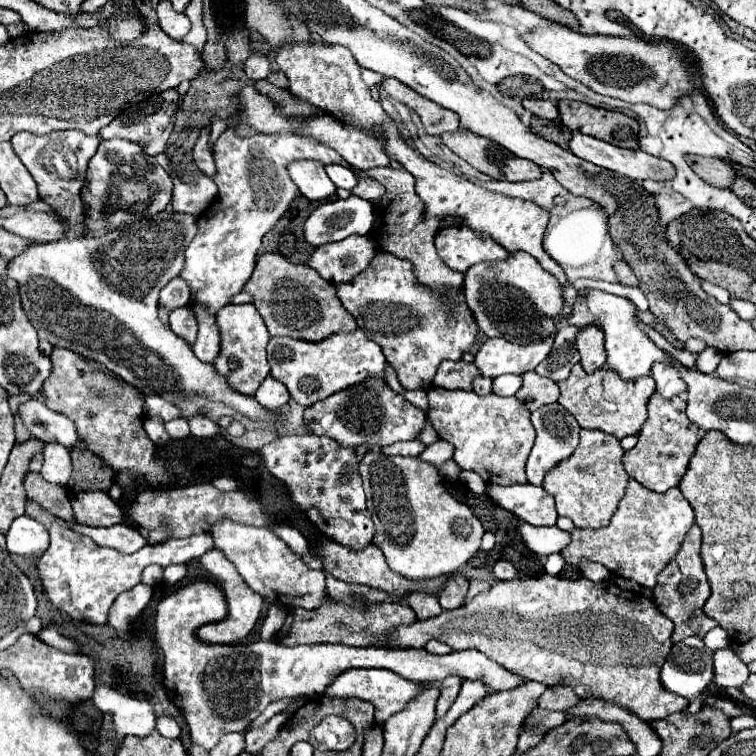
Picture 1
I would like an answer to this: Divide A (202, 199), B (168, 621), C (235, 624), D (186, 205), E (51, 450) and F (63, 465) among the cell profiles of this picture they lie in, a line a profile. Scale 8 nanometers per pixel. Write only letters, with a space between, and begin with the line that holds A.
A D
B
C
E F

